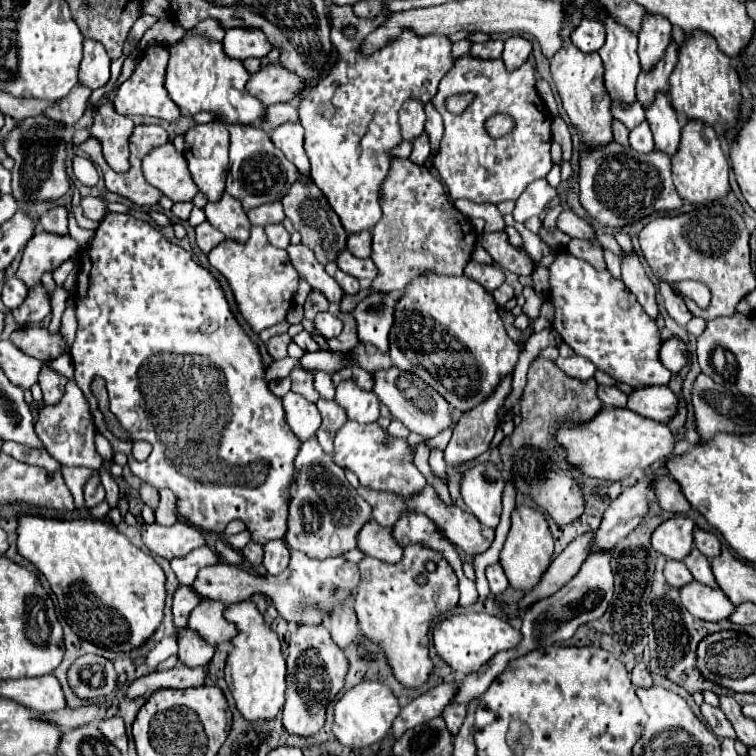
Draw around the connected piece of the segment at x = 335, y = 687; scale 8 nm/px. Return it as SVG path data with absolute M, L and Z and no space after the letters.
M298 625L288 643L288 675L286 675L286 703L282 709L284 729L296 735L314 735L322 729L326 707L344 687L346 657L332 641L326 625Z

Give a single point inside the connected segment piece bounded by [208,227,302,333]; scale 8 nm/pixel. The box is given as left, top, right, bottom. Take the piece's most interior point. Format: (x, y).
(264, 282)

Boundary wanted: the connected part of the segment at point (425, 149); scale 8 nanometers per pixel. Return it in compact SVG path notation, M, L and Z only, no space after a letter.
M424 131L422 135L418 135L414 139L414 151L412 151L412 161L418 163L418 165L424 165L424 161L428 159L430 155L430 139L428 139L428 133Z

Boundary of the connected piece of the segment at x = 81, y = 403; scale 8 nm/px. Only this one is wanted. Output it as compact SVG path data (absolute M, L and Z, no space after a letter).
M68 381L64 397L56 405L46 405L38 411L38 421L34 425L38 439L42 441L44 449L60 463L66 467L88 467L88 469L100 469L102 467L102 457L98 457L94 437L96 437L96 427L92 421L90 405L84 397L84 393L78 389L74 381Z

